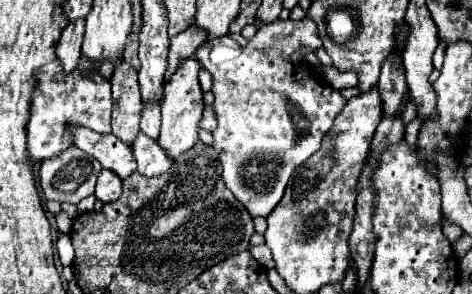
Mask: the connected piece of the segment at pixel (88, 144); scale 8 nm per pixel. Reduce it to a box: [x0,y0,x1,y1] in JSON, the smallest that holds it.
[69,126,137,178]

